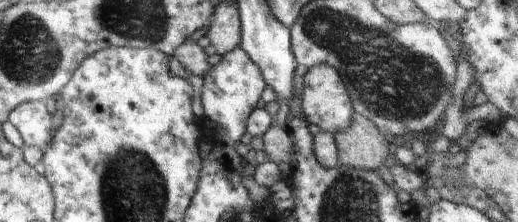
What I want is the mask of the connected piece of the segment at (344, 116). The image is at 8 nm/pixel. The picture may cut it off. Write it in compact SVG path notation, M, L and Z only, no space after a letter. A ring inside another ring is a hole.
M317 64L306 72L301 94L301 106L309 123L316 124L322 131L332 135L350 126L354 116L352 101L346 87L336 69L328 64Z

